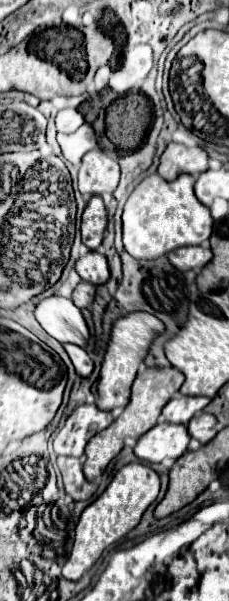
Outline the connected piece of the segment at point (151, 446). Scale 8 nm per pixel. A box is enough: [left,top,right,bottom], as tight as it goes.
[135,422,191,462]

